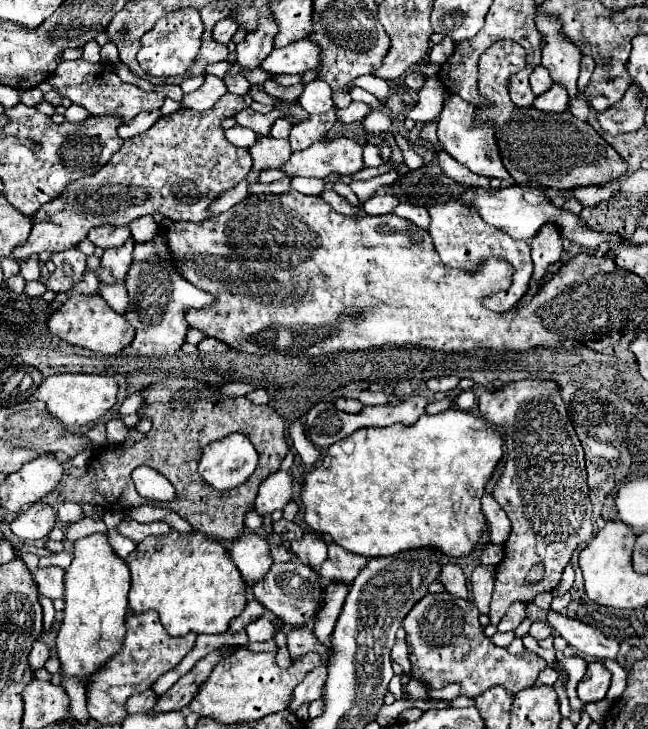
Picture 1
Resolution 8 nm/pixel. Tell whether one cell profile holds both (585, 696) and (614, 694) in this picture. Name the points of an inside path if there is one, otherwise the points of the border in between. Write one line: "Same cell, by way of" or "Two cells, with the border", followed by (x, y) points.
Two cells, with the border (602, 662), (603, 665), (611, 672), (612, 675), (611, 685), (606, 695), (606, 698)

